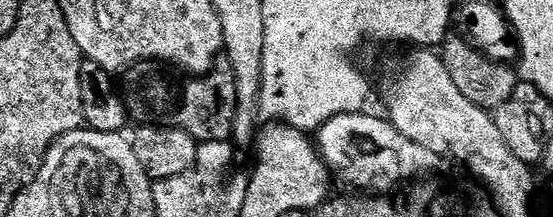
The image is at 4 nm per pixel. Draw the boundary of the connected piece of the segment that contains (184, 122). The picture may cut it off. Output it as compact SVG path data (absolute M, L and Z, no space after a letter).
M219 57L209 74L190 78L157 61L143 61L129 68L124 77L126 80L121 80L120 94L126 102L127 116L133 122L135 119L135 124L180 129L202 145L225 143L233 136L238 90L230 59Z

